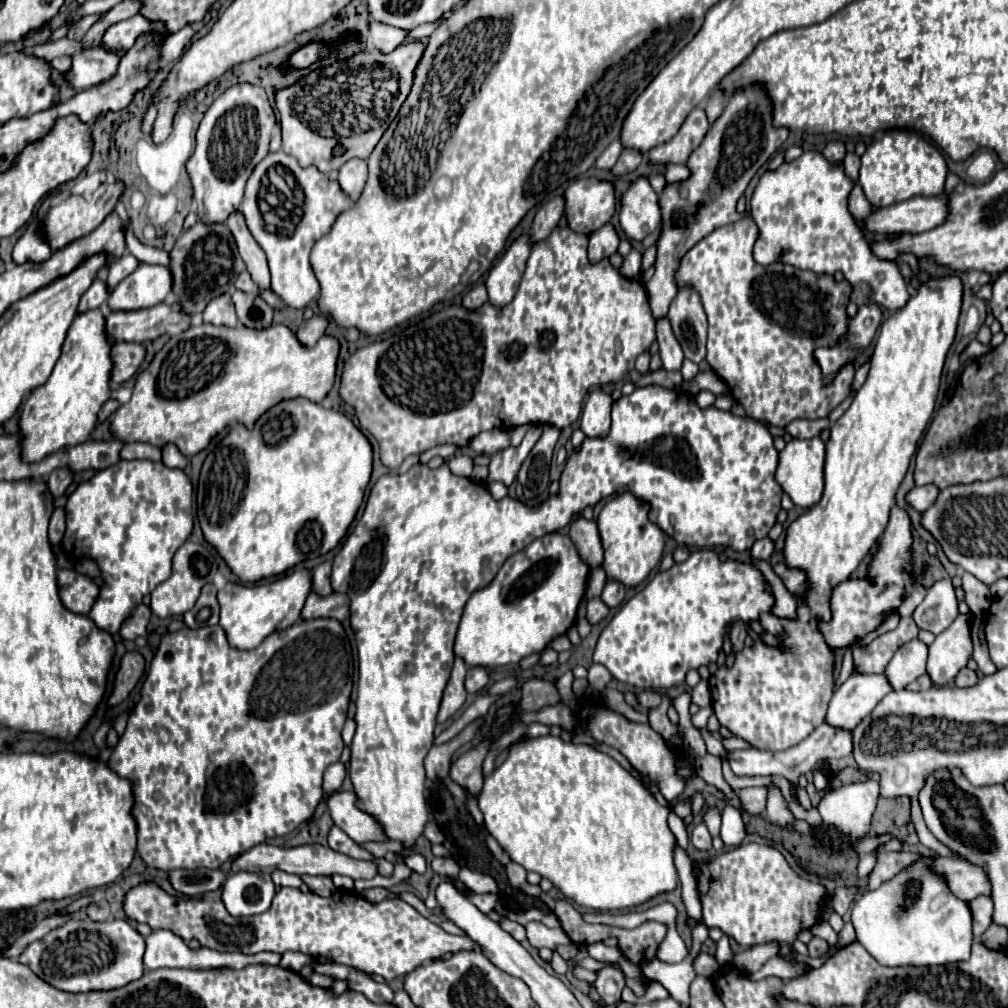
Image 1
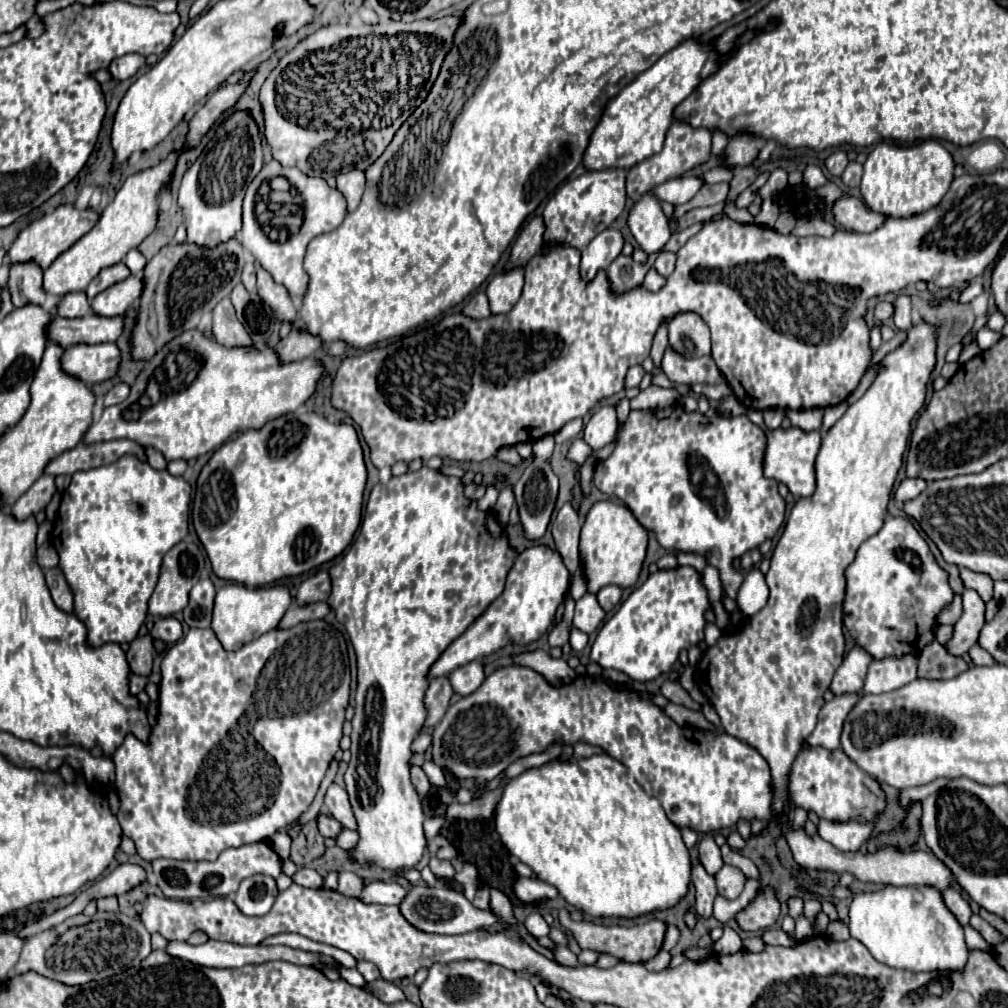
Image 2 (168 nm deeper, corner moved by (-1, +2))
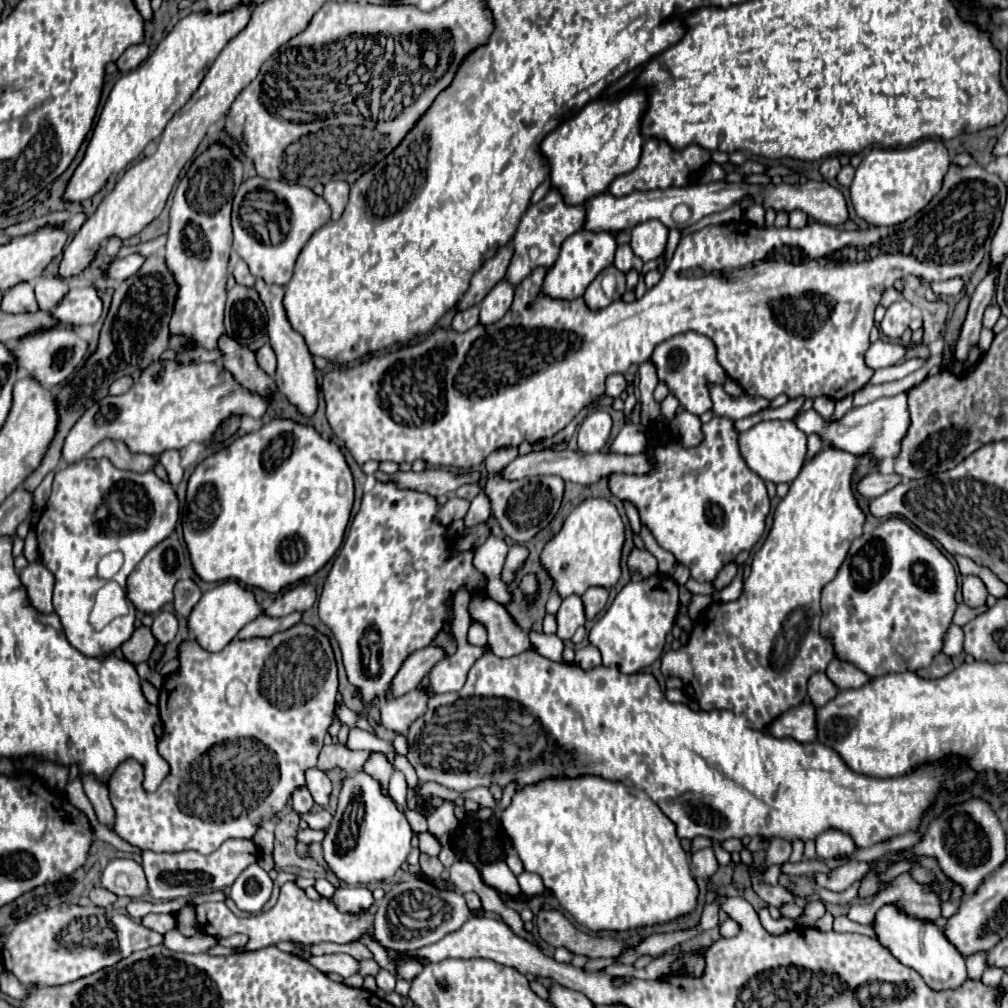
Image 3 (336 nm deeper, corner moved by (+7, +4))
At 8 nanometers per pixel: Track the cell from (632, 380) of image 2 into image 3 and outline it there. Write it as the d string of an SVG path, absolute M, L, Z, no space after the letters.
M612 374L606 380L606 396L618 398L626 390L626 386L628 386L628 382L626 382L624 374Z

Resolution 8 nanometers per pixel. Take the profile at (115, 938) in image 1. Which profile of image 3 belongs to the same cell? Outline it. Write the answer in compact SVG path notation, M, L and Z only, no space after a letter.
M60 904L16 924L2 946L2 962L24 986L62 986L114 966L132 952L156 944L162 944L162 934L144 928L116 910L94 904L86 908L78 904Z

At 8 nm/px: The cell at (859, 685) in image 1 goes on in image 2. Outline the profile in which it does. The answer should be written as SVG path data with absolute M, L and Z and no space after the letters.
M842 694L834 696L830 702L824 702L818 714L818 724L814 732L806 738L808 746L824 746L824 748L840 748L840 730L842 722L848 716L848 710L856 704L860 694Z

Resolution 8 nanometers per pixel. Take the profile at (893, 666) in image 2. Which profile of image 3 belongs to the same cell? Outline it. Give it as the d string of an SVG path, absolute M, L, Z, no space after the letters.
M834 658L828 664L826 674L842 690L844 688L860 688L860 684L868 684L868 680L872 680L872 676L868 676L866 672L860 672L860 668L856 668L854 664L848 664L846 660L840 660L840 658Z

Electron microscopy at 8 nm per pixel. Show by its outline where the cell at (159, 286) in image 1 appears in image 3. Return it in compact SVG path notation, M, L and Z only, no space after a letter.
M96 286L72 288L66 298L54 310L54 316L62 324L74 326L90 326L102 314L102 298L98 296Z

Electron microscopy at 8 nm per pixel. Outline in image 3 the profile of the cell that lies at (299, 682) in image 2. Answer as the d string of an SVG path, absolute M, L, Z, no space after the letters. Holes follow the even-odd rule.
M296 624L284 632L278 632L270 638L248 638L248 640L240 640L234 638L222 652L212 654L206 652L194 638L184 640L178 646L178 662L180 668L166 676L162 688L160 688L160 720L162 720L162 736L158 738L158 754L170 764L170 772L168 776L162 780L162 784L158 786L156 792L146 792L142 782L144 782L144 768L142 764L138 764L136 760L124 760L114 774L108 780L108 790L110 790L110 800L116 812L116 824L114 824L114 832L126 840L128 844L142 848L142 850L154 850L154 852L182 852L182 850L194 850L200 854L210 854L214 852L224 840L230 838L252 838L256 834L256 830L260 828L262 822L274 818L284 806L288 806L294 790L302 788L306 784L304 776L308 768L316 768L316 760L318 754L324 746L324 736L328 736L328 726L334 720L334 704L336 704L336 694L338 694L338 668L336 668L336 660L334 660L334 652L330 646L328 636L324 636L322 632L318 632L314 626L310 624ZM236 682L236 702L228 700L228 686Z

